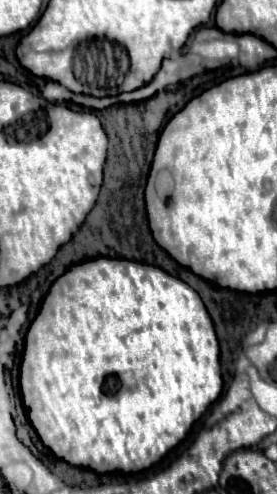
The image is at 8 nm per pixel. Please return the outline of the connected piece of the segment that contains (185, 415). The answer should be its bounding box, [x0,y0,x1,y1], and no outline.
[19,255,223,473]

